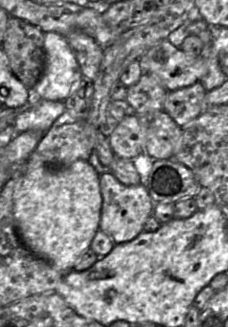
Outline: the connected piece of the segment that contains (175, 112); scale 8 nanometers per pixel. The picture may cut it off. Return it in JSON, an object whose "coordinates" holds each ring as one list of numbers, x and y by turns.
{"coordinates":[[201,82,169,91,164,111,180,126,187,125,205,111,207,90]]}

